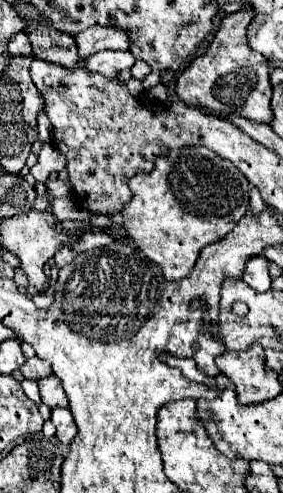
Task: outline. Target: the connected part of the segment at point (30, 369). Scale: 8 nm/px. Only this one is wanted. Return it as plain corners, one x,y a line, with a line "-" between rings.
31,357
27,359
23,365
21,365
21,373
25,379
43,379
43,377
49,377
51,375
51,369
49,369
49,363
47,361
41,361
39,357

